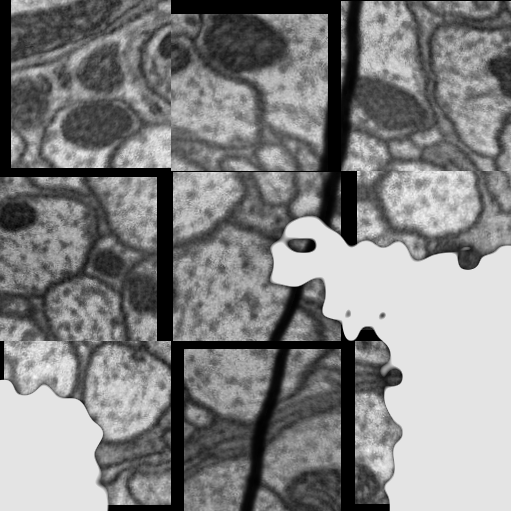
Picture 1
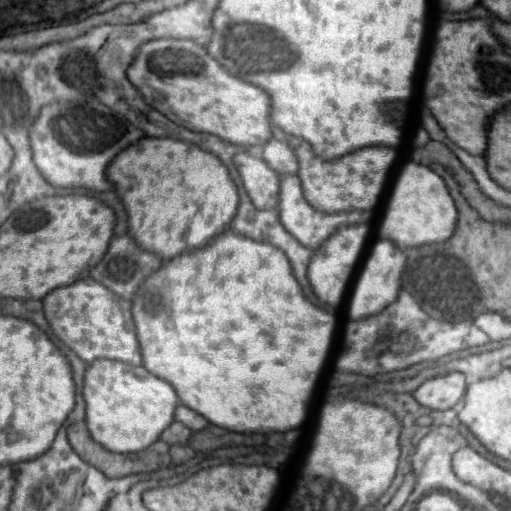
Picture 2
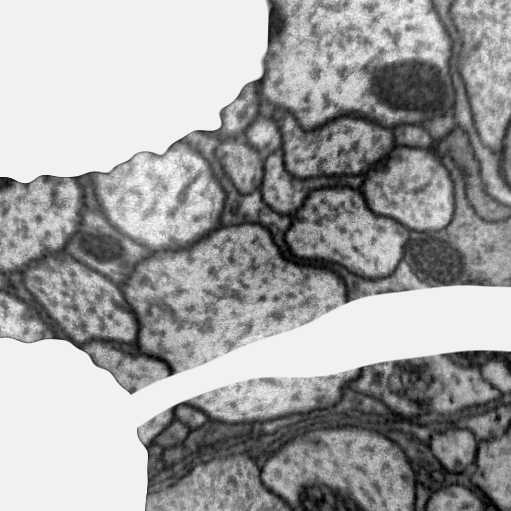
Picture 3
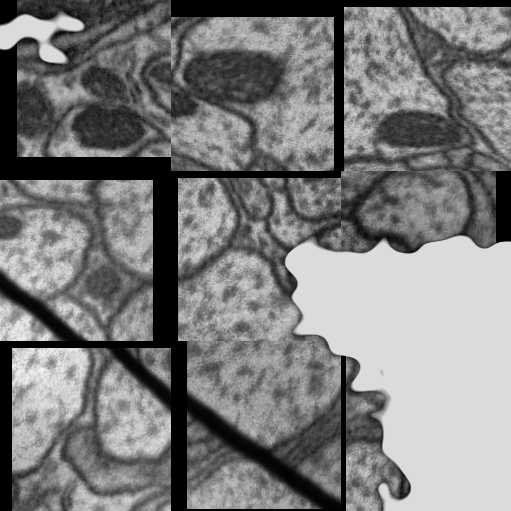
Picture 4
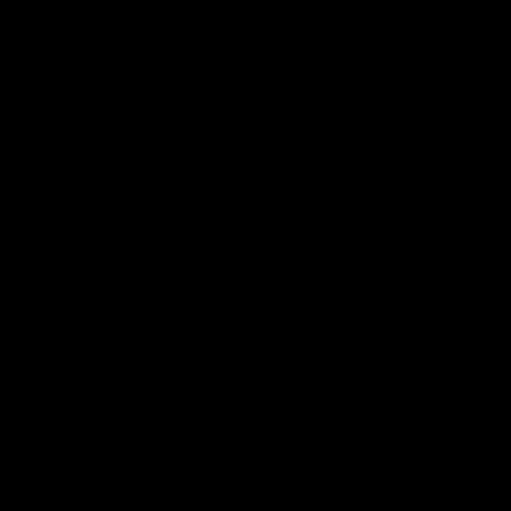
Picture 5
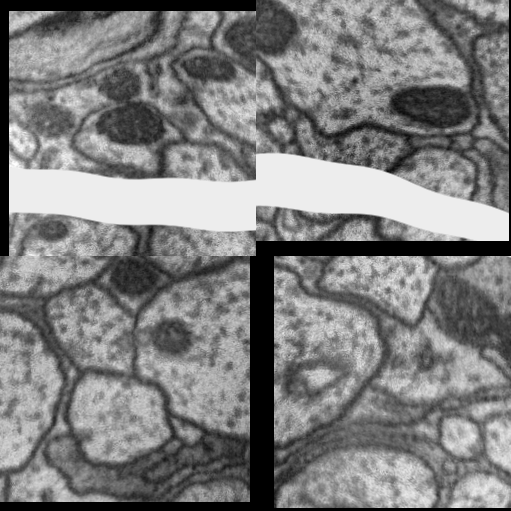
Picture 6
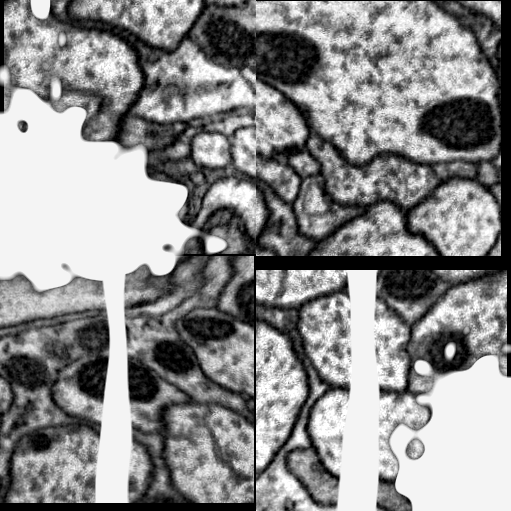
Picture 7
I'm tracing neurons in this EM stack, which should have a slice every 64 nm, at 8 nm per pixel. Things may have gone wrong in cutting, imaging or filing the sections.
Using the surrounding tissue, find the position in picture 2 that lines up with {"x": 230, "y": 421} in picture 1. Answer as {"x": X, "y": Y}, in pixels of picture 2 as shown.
{"x": 220, "y": 424}

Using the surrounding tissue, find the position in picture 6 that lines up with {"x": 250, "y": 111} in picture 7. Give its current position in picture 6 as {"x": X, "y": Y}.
{"x": 496, "y": 397}

